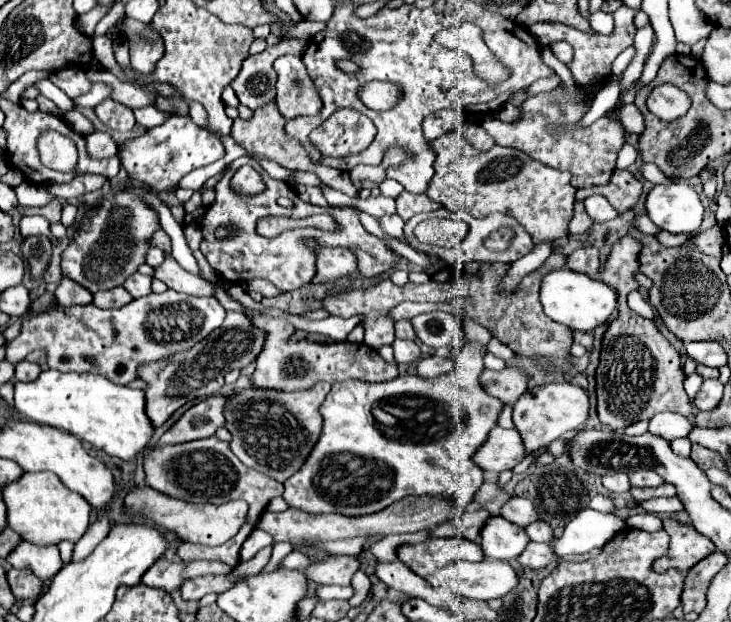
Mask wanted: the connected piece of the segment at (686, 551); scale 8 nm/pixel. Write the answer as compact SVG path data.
M663 519L663 529L669 533L671 543L667 556L653 564L653 570L657 573L664 573L672 567L677 571L689 571L695 563L715 551L713 541L703 537L691 525L683 525L675 519Z

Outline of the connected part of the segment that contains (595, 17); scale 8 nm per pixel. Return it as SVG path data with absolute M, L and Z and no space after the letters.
M601 10L596 11L588 19L591 28L603 35L610 35L614 29L614 19L612 14L605 13Z

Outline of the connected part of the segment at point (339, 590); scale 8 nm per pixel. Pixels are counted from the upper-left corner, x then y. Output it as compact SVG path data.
M319 587L317 589L319 599L351 599L353 587Z

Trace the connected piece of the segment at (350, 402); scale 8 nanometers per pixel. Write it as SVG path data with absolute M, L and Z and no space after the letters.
M471 347L467 349L467 357L471 357L467 367L457 359L457 365L451 373L435 379L409 375L385 383L335 383L321 405L323 433L319 443L303 467L289 477L289 481L285 481L283 499L287 505L305 513L339 513L347 517L361 517L377 513L407 495L429 495L449 499L459 511L463 511L483 485L483 471L479 465L475 465L473 453L485 443L489 431L497 425L501 409L505 407L501 399L491 397L479 385L483 353Z

